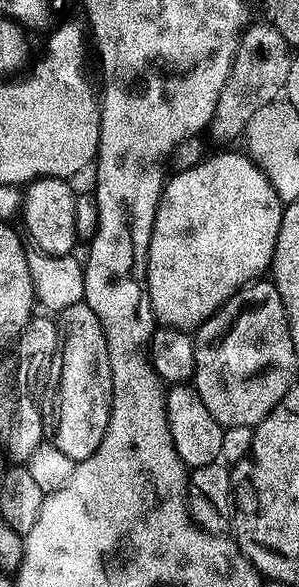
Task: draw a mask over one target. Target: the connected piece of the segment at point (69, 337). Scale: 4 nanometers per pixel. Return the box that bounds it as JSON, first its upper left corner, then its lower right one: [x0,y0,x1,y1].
[53,302,113,462]

